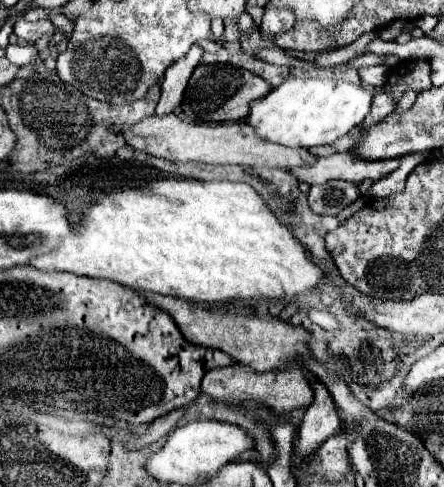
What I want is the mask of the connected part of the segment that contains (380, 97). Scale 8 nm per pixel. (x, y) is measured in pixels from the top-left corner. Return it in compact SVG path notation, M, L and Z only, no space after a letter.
M378 92L372 98L372 112L368 112L368 120L364 120L364 128L382 122L388 114L394 112L394 108L396 108L396 100L386 92Z

